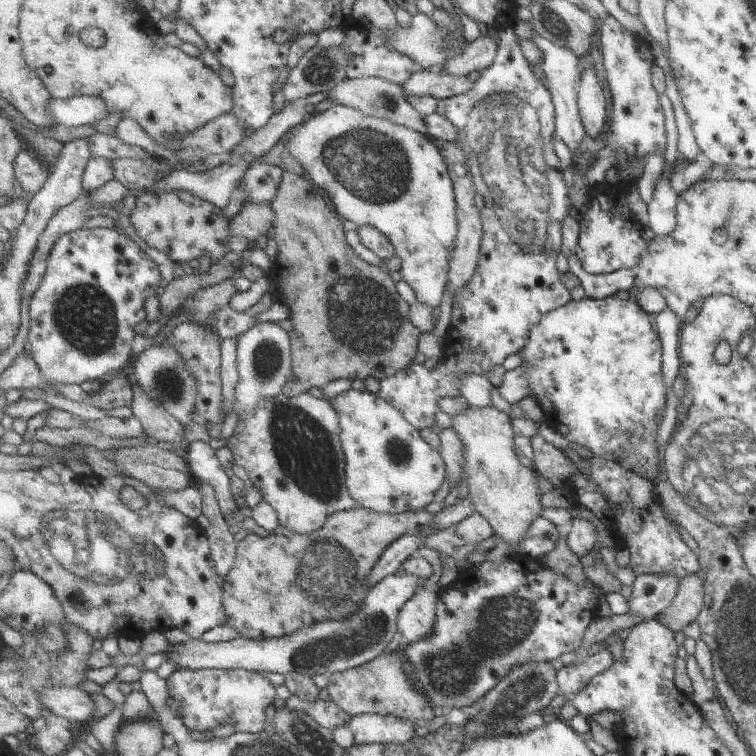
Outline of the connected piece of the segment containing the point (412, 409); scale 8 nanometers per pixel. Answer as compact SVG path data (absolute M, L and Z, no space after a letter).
M439 360L437 366L431 370L427 370L423 362L421 364L413 362L407 368L400 370L399 373L389 374L379 382L379 398L383 398L383 400L393 404L417 430L431 428L434 425L437 426L435 414L441 412L437 405L437 400L461 396L459 380L463 378L463 373L449 372L450 367L445 360Z

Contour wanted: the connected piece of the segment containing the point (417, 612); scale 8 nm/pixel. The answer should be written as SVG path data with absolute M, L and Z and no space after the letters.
M423 546L417 551L417 557L422 557L431 564L433 574L424 579L419 592L405 603L397 620L399 632L403 632L403 636L411 643L429 638L429 634L433 634L437 628L437 603L441 595L441 586L437 584L441 578L439 552Z

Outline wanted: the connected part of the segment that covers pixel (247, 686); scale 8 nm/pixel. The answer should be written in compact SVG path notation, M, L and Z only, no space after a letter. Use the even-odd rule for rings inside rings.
M247 669L177 670L167 678L173 700L181 704L181 714L191 732L207 732L230 724L241 733L261 733L265 730L265 710L277 700L276 686L259 671Z

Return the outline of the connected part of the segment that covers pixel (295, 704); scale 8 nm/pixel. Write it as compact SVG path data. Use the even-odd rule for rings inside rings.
M291 695L286 704L291 706L291 712L305 712L315 719L321 726L329 730L337 730L337 728L347 727L351 722L352 716L347 714L345 710L341 710L333 701L324 701L319 698L317 700L301 700L301 697Z

